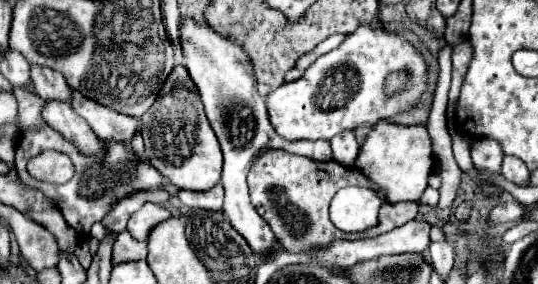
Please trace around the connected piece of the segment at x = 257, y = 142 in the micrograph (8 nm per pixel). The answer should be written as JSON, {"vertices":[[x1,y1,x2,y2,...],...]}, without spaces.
{"vertices":[[181,18,179,42,185,56,185,68,199,90,205,114,223,150,223,174,221,174,221,184,225,188,223,214,229,218,233,228,245,236,245,240,257,254,265,254,265,250,271,250,275,236,267,226,267,222,257,214,257,210,253,210,245,182,247,172,251,170,257,154,263,154,265,150,285,150,291,154,301,154,325,162,333,160,329,140,289,142,275,134,269,122,265,100,257,94,257,82,251,58,239,44,231,42,229,38,223,38,207,24,205,26,197,24,191,18]]}

